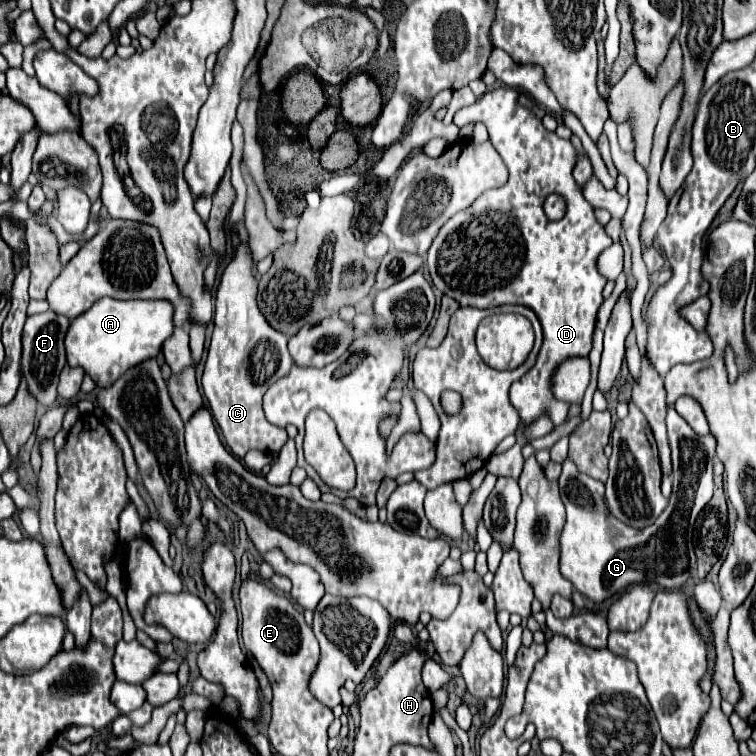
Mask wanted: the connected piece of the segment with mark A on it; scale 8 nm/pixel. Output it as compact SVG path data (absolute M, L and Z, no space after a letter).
M103 297L83 315L71 321L65 337L67 363L83 367L99 389L111 387L129 367L153 359L163 351L165 339L173 335L173 305L157 301L119 301Z

